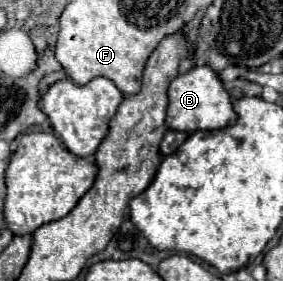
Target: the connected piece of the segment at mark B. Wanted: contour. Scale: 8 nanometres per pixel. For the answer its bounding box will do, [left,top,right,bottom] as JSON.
[165,66,237,132]

